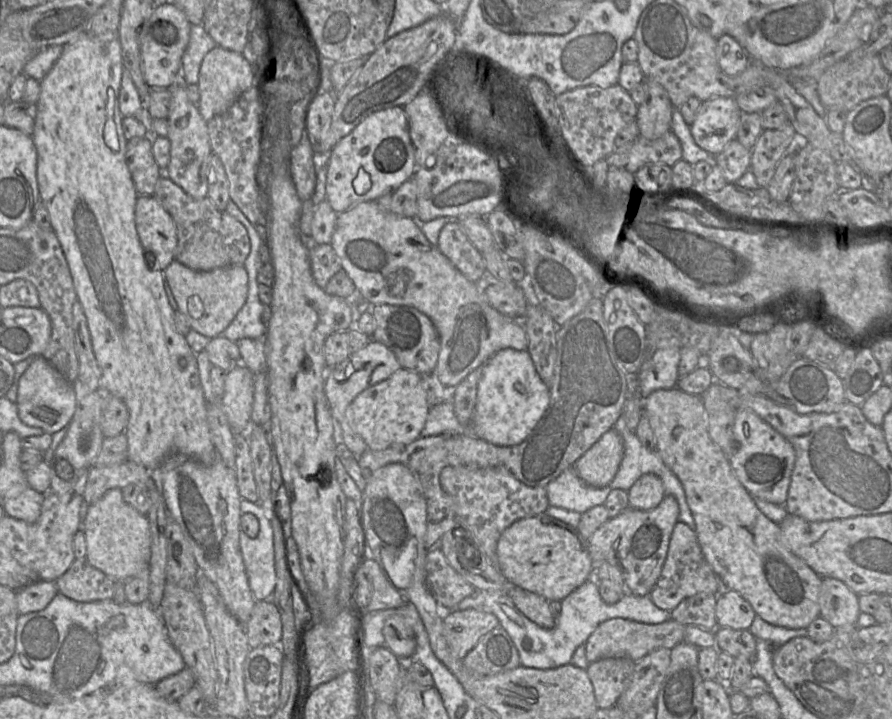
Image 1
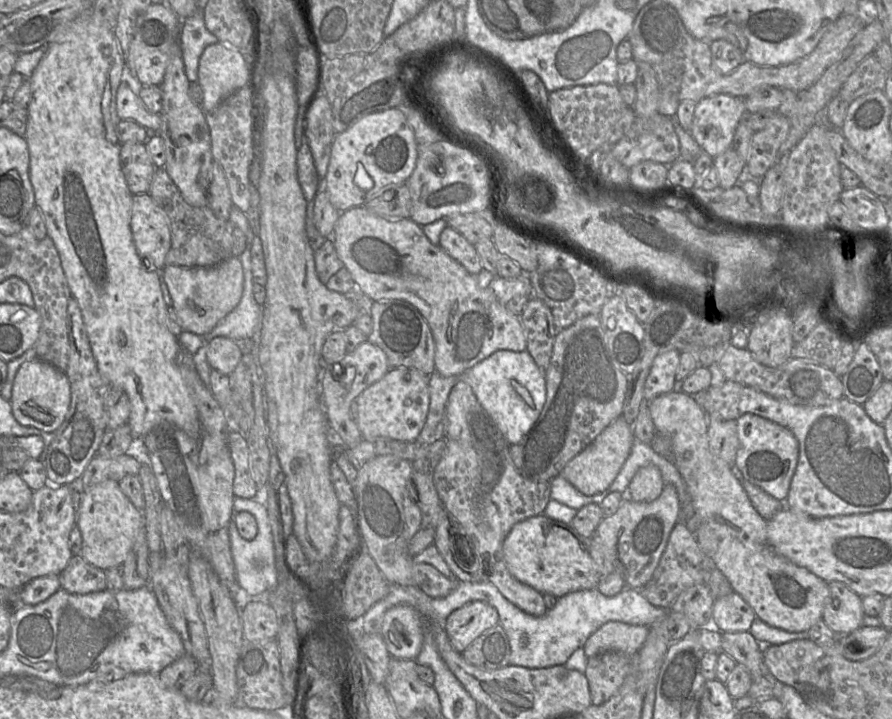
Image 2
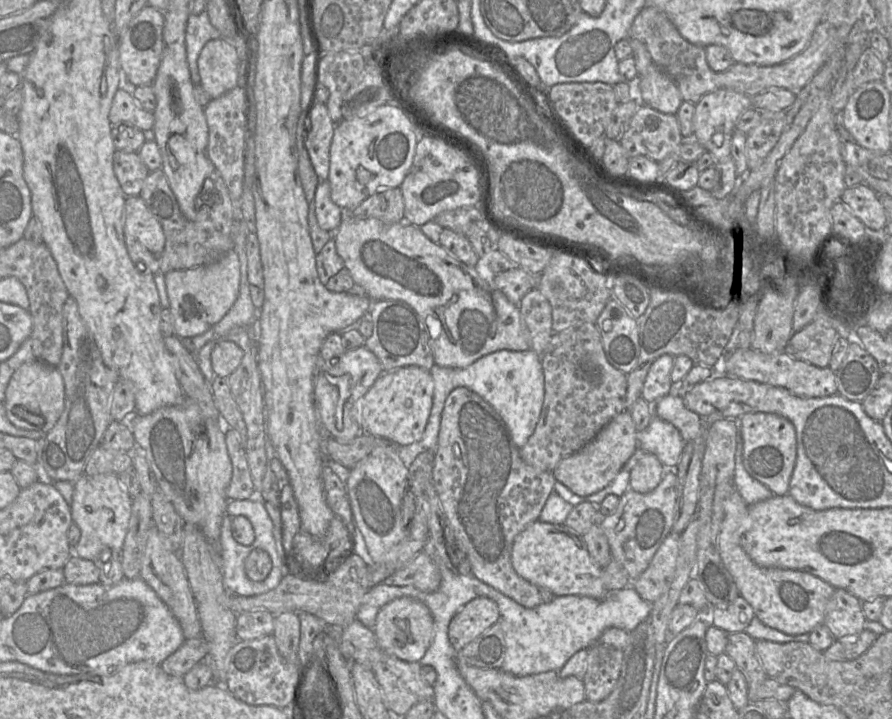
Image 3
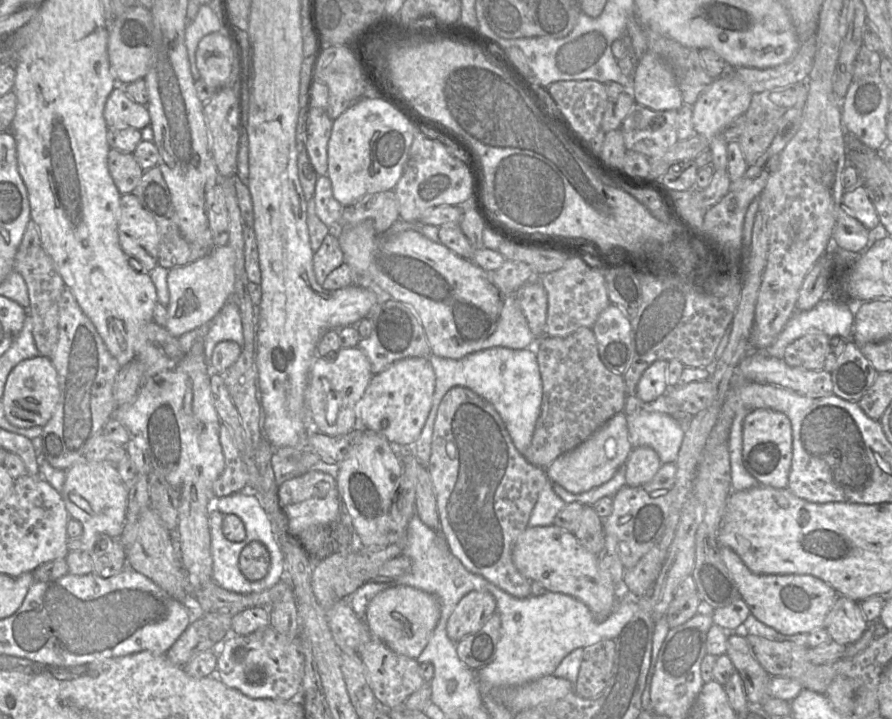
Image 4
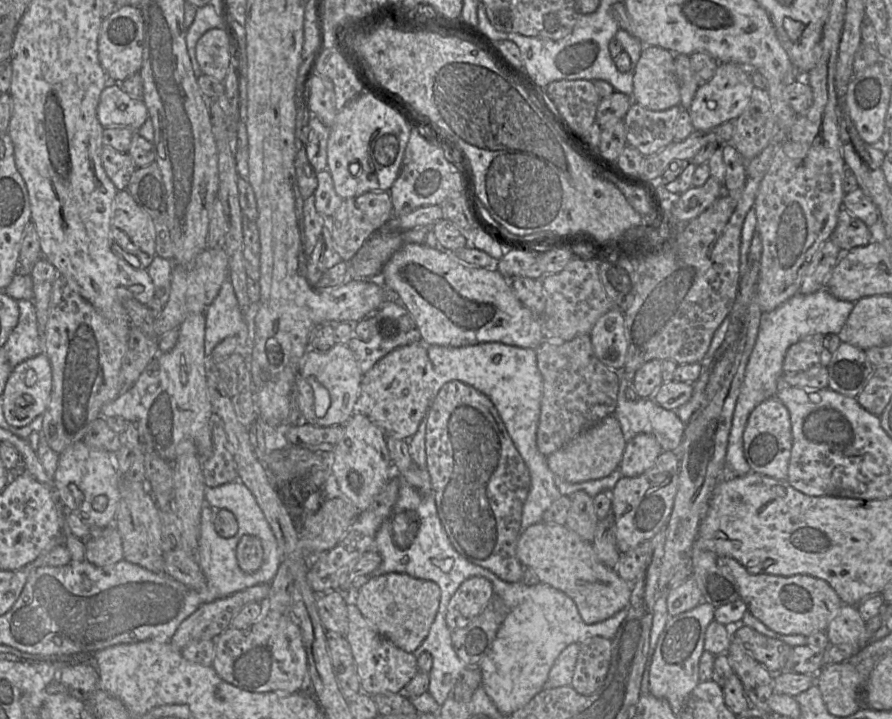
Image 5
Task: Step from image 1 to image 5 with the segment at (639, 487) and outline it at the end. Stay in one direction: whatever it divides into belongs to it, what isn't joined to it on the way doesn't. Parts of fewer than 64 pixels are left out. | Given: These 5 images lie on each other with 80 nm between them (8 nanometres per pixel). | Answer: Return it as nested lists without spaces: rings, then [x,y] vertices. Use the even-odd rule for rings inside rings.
[[[639,433],[627,441],[618,469],[623,476],[637,477],[654,465],[662,451],[653,434]]]

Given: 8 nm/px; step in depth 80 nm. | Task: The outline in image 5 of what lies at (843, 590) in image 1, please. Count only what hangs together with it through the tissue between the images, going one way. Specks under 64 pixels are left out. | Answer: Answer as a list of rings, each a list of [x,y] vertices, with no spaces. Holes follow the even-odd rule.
[[[843,604],[829,623],[826,634],[830,645],[848,644],[853,646],[855,654],[868,642],[866,622],[857,606]]]

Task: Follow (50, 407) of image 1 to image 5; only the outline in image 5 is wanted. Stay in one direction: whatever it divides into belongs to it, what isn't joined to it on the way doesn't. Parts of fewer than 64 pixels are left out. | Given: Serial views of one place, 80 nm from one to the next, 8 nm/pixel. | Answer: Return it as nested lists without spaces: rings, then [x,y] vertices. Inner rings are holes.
[[[41,353],[15,366],[8,377],[2,394],[3,415],[8,424],[24,427],[37,416],[43,415],[49,401],[52,388],[52,369],[48,357]]]

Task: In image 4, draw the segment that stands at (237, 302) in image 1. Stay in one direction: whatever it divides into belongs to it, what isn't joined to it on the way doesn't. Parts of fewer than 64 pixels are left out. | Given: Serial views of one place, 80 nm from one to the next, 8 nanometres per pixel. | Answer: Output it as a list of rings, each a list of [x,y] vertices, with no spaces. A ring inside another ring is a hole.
[[[229,245],[215,246],[206,256],[169,270],[167,323],[165,329],[175,338],[209,325],[235,293],[236,255]]]

